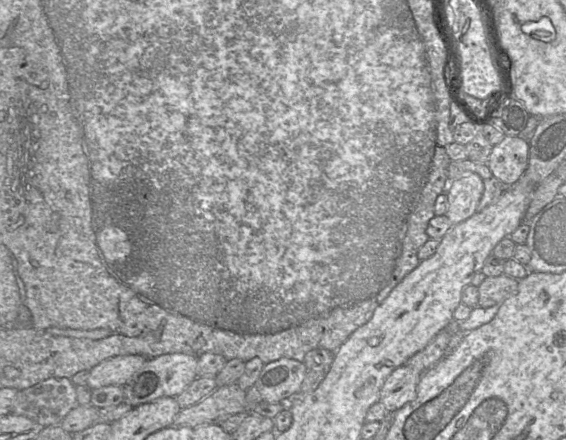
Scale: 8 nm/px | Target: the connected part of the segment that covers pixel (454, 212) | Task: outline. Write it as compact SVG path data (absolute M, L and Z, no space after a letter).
M475 173L463 175L449 182L445 192L448 200L445 215L453 225L465 221L477 212L483 190L483 181Z

